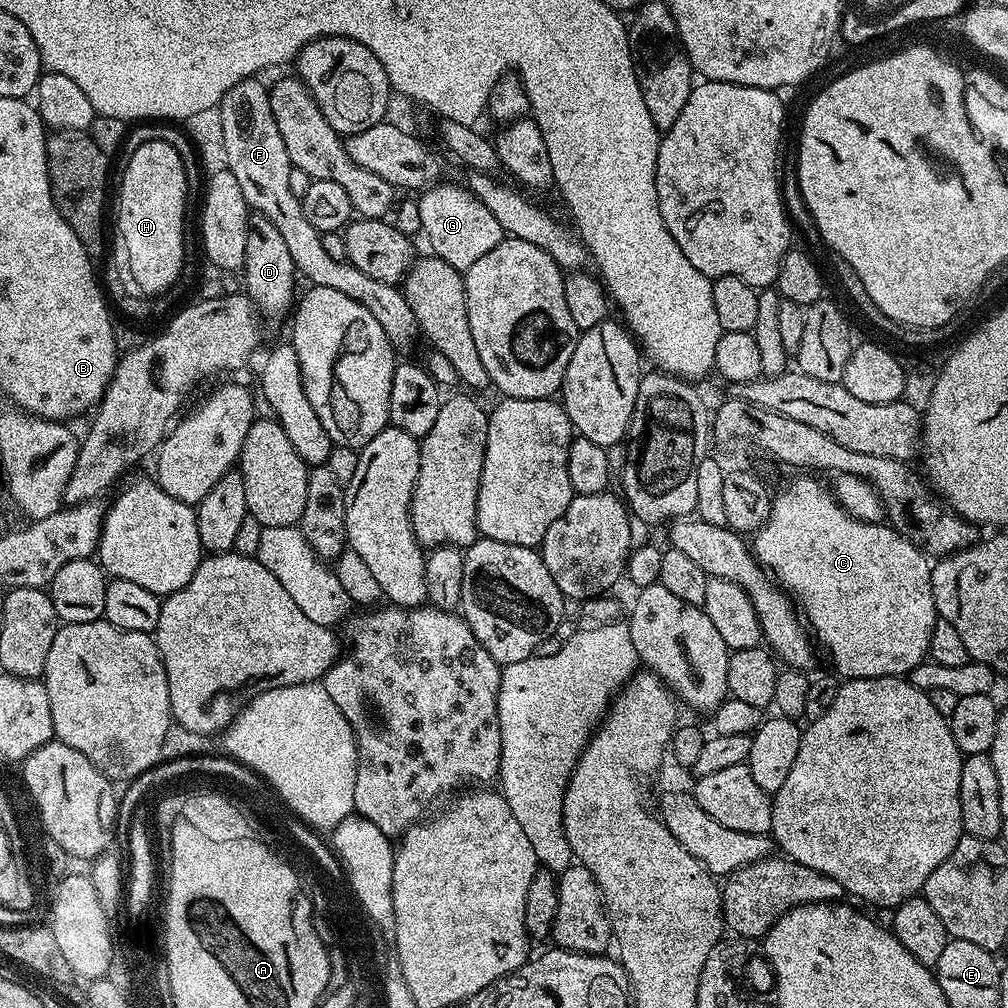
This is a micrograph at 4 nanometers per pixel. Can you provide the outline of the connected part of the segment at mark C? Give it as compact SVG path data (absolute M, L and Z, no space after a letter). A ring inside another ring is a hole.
M800 474L797 480L792 480L780 493L772 496L772 509L770 518L765 522L763 527L759 528L750 540L750 551L759 564L773 574L779 583L795 599L798 599L804 606L802 607L805 619L808 621L811 633L824 646L825 650L832 655L832 664L837 668L835 671L841 677L861 680L862 678L882 678L883 676L907 677L913 670L914 666L925 663L928 656L928 647L930 646L930 636L937 622L936 603L932 593L932 564L929 557L920 551L918 546L911 544L901 532L889 526L887 523L871 524L862 522L854 518L836 501L827 487L824 488L815 480L815 475Z

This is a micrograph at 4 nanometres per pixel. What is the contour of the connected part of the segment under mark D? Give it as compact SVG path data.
M259 214L248 217L248 233L246 234L246 254L244 255L244 288L249 300L256 306L261 317L270 320L280 320L293 307L296 292L298 273L294 266L294 258L290 258L290 249L287 248L282 234L278 234L274 222L270 218Z

